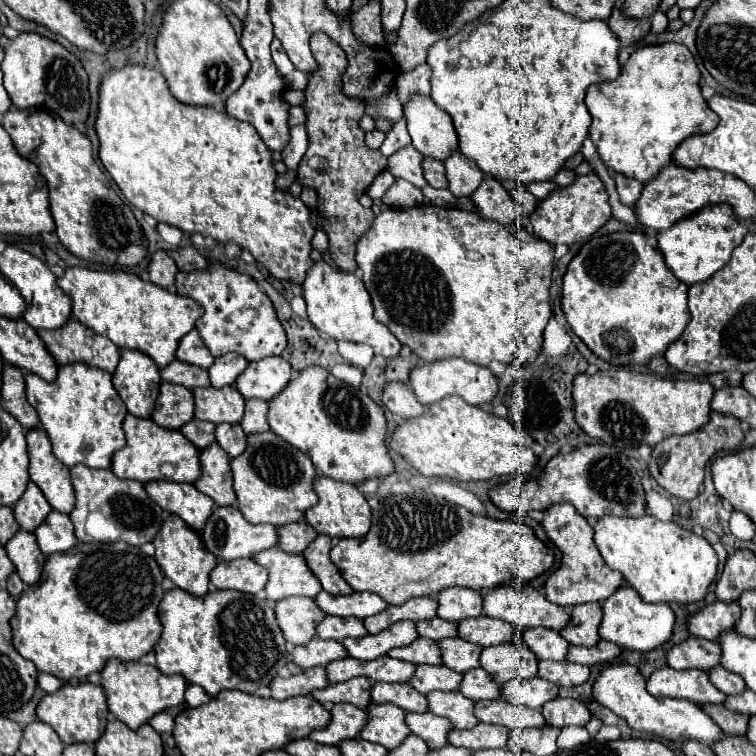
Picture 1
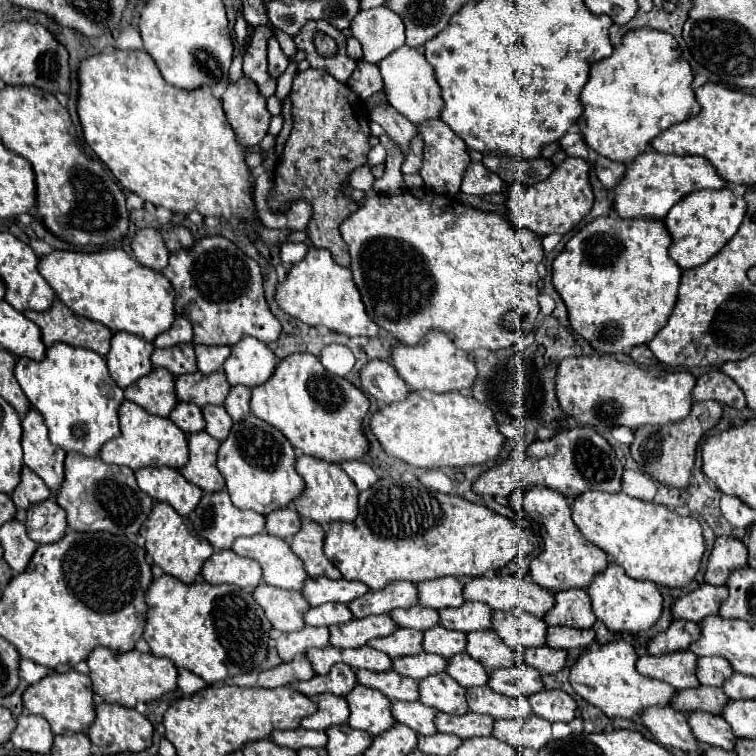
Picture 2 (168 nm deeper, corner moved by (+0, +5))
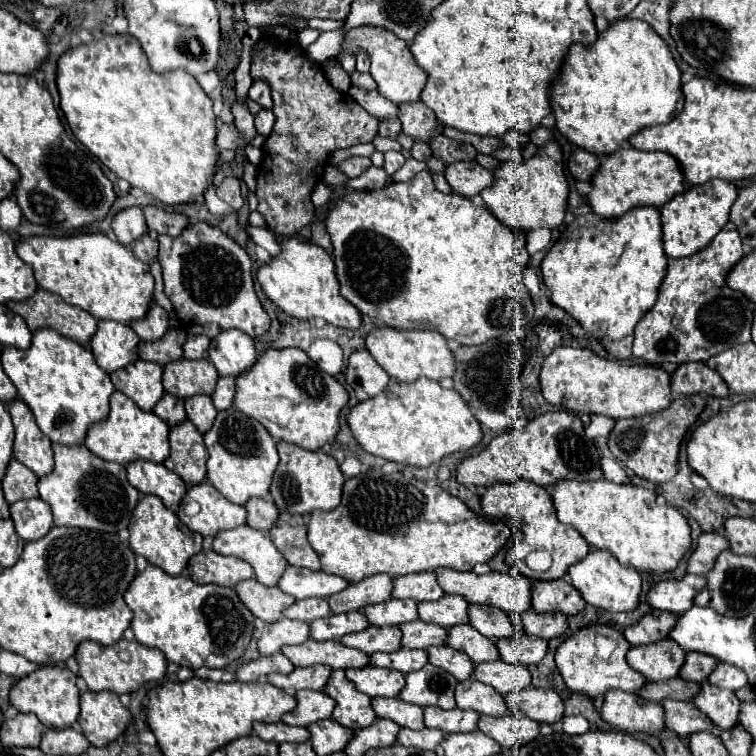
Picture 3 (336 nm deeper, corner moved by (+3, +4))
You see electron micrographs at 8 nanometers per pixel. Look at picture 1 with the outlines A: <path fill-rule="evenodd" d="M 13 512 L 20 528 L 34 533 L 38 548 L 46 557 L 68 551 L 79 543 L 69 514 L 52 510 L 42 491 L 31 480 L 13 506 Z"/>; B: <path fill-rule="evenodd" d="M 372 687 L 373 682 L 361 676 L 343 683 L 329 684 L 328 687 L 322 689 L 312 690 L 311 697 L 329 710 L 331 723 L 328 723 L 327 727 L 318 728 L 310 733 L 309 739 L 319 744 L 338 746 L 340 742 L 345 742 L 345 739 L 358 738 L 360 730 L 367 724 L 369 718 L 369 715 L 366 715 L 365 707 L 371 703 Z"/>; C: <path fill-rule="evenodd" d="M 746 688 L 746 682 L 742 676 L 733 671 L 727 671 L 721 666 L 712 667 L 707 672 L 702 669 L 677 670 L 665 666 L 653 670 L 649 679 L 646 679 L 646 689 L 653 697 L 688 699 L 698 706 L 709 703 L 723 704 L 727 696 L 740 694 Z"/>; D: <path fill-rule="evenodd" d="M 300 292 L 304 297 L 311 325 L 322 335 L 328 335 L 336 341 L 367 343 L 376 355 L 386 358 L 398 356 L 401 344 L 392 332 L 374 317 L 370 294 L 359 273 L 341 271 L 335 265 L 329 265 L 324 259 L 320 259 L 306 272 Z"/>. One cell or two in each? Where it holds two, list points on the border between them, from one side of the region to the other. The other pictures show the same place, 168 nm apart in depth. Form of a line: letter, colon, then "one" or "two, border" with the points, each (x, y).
A: two, border (52, 510), (43, 521), (32, 531)
B: two, border (328, 709), (337, 702), (351, 703), (364, 709)
C: two, border (707, 672), (709, 680), (726, 696)
D: one

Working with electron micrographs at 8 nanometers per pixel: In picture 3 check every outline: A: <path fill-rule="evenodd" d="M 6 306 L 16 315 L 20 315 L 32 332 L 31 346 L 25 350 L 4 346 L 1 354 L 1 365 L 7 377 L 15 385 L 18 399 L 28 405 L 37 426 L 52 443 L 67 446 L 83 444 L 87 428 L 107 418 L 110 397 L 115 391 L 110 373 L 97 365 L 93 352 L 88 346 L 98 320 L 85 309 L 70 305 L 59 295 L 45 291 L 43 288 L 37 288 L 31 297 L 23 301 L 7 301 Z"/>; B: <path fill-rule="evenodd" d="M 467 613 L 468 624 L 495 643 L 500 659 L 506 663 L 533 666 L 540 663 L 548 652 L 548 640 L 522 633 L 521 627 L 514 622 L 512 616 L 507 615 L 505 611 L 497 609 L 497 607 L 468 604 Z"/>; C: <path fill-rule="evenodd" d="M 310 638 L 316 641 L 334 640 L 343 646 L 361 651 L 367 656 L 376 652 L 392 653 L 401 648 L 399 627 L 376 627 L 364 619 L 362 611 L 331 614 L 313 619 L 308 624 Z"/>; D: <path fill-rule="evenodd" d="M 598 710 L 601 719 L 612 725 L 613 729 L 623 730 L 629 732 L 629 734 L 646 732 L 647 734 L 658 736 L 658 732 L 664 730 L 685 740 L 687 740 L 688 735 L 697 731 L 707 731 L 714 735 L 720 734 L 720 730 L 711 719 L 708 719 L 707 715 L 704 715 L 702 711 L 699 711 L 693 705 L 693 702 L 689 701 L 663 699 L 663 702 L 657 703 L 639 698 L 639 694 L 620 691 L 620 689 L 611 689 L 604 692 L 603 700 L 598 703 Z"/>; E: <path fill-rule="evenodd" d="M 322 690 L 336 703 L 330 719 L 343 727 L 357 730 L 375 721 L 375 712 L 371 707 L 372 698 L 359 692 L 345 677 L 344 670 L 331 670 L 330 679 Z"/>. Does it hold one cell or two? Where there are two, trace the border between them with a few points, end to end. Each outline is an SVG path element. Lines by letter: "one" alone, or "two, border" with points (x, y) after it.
A: two, border (31, 331), (42, 326), (51, 327), (64, 336), (87, 346)
B: two, border (522, 633), (513, 634), (508, 638), (497, 638), (494, 642)
C: two, border (369, 623), (361, 630), (343, 634), (337, 639)
D: two, border (660, 703), (663, 717), (666, 730)
E: one

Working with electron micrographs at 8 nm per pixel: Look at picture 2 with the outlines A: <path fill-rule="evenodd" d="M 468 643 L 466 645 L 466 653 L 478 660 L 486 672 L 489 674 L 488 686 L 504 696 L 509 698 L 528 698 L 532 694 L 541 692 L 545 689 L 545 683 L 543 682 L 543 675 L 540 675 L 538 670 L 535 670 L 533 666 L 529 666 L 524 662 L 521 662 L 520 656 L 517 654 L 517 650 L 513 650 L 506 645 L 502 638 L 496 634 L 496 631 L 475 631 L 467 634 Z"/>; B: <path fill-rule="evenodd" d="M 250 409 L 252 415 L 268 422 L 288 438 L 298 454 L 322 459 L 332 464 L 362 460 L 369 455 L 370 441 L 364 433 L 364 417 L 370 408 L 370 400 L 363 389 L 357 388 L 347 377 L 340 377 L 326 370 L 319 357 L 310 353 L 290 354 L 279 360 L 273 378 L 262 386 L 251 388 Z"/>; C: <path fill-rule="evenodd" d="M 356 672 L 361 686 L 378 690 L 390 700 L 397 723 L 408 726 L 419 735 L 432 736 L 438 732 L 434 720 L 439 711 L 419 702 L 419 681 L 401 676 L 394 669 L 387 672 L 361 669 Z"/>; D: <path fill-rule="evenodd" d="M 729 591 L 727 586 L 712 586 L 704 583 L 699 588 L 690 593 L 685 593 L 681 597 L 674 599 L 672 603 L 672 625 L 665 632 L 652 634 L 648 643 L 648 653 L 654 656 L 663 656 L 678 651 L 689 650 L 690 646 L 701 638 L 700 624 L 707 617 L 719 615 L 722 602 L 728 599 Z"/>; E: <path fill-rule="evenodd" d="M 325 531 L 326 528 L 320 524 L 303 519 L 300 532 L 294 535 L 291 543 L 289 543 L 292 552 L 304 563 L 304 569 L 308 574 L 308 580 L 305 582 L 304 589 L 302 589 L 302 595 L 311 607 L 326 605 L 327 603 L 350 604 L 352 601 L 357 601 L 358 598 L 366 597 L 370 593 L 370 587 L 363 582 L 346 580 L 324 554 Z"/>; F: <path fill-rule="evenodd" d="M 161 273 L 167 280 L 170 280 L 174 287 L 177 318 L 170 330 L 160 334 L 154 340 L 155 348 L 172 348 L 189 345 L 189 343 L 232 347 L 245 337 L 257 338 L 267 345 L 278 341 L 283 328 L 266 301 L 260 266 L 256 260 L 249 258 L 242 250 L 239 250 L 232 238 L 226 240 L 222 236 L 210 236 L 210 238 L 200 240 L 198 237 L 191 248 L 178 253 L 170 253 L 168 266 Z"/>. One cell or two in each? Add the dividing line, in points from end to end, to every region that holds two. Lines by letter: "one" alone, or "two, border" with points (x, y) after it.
A: two, border (520, 661), (518, 660), (510, 667), (494, 669), (489, 674)
B: one
C: two, border (418, 701), (399, 700), (391, 703)
D: two, border (673, 620), (688, 620), (699, 624)
E: two, border (308, 577), (325, 576), (331, 579), (342, 577)
F: two, border (177, 315), (183, 315), (190, 322), (193, 329), (193, 343)

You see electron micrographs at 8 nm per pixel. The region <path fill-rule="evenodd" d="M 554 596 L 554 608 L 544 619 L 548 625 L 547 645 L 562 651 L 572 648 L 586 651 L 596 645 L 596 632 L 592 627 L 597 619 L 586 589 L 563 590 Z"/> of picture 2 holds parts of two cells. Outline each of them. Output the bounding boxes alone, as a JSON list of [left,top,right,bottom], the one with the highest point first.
[[546,588,597,630],[546,626,597,651]]

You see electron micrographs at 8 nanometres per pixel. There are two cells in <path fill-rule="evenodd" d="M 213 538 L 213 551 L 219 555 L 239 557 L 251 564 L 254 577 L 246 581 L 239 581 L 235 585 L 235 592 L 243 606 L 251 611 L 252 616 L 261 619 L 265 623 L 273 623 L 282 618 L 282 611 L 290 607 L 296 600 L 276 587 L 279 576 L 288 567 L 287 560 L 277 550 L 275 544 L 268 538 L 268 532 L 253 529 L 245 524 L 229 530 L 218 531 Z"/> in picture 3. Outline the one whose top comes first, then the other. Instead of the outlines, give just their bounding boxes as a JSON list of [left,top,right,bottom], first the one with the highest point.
[[213,524,288,586],[234,577,296,623]]

